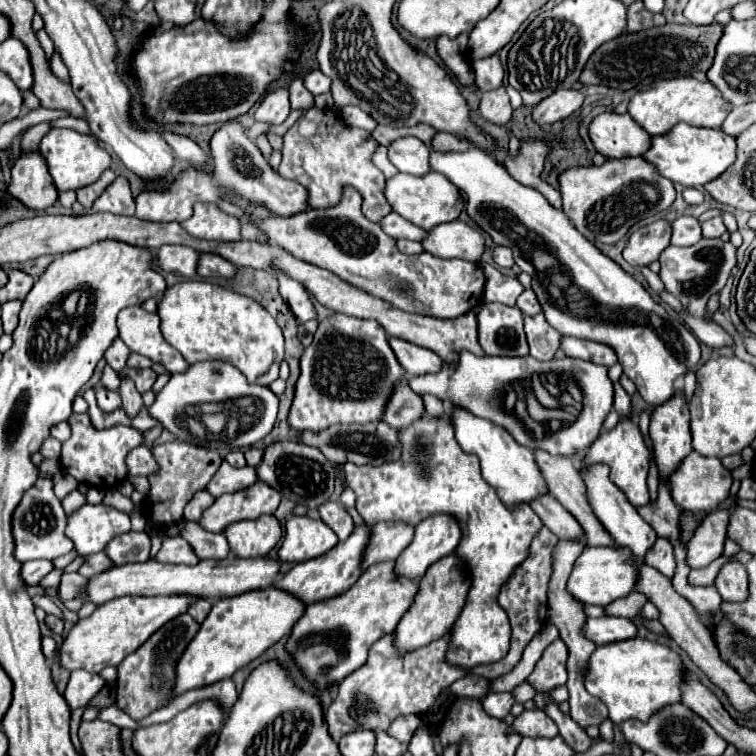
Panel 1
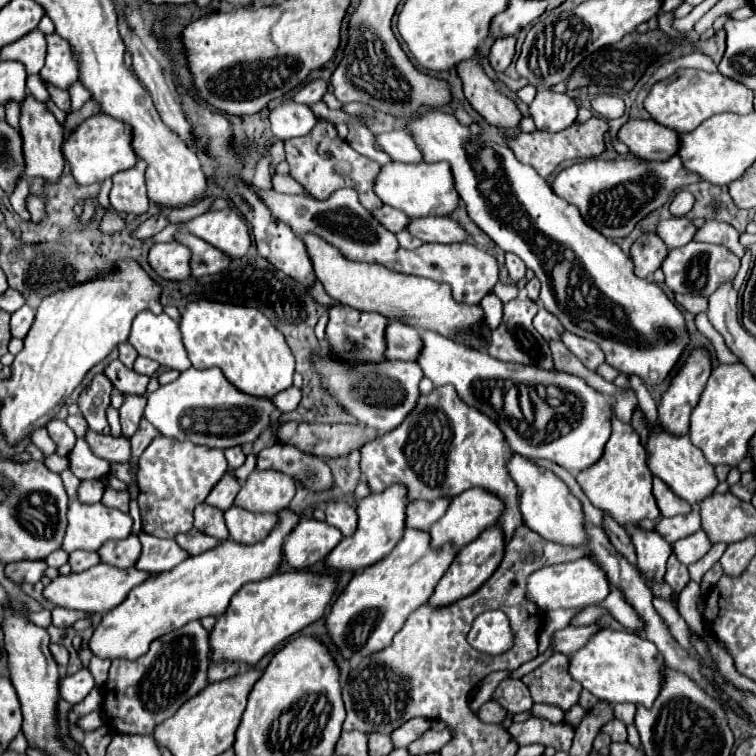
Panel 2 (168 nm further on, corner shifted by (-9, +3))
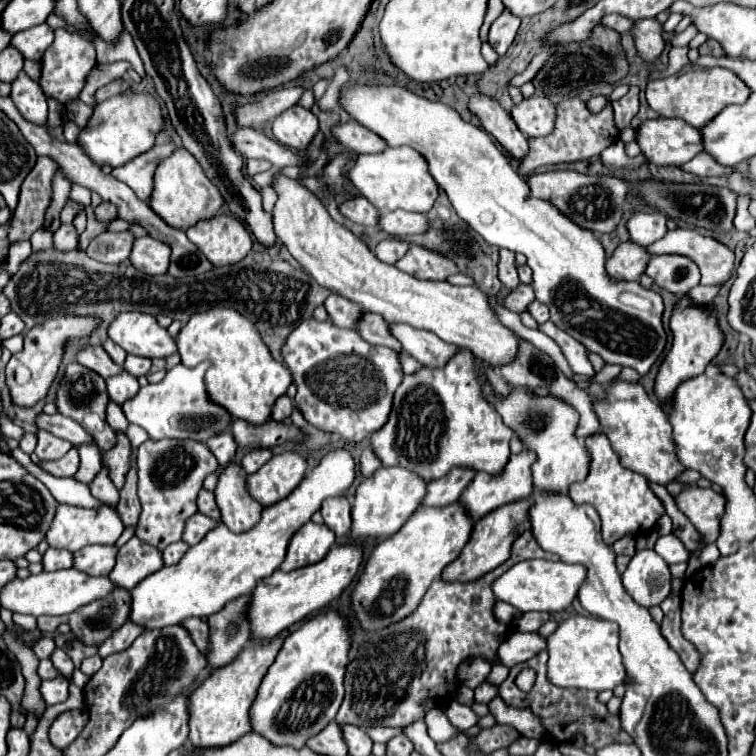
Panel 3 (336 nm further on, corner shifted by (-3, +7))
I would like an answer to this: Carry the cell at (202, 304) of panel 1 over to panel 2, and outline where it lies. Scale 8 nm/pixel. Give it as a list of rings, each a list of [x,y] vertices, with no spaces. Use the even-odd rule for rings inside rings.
[[[196,297],[182,309],[180,333],[196,369],[220,367],[228,381],[244,393],[274,397],[292,385],[294,357],[286,337],[258,309]]]

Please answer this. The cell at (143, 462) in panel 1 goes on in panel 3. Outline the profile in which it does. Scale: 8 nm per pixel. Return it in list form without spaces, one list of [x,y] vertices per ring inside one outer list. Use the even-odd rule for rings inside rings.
[[[40,413],[36,417],[36,427],[38,429],[44,429],[48,433],[54,433],[56,437],[60,439],[66,439],[74,445],[80,445],[80,443],[90,443],[92,437],[82,429],[82,425],[78,425],[76,421],[72,421],[70,417],[64,417],[64,415],[46,415],[46,413]]]

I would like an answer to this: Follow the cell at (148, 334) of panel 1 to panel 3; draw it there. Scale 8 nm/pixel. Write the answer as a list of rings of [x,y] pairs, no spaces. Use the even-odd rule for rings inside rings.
[[[126,311],[126,313],[120,313],[108,327],[108,337],[120,345],[126,353],[130,355],[142,355],[142,357],[148,357],[148,359],[154,359],[154,357],[168,357],[176,351],[176,343],[174,339],[168,335],[168,331],[164,327],[158,325],[156,317],[150,317],[146,313],[140,313],[140,311]]]

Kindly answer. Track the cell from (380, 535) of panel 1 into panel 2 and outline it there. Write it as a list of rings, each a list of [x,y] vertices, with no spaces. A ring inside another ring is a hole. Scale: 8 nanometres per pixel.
[[[416,501],[416,505],[406,507],[406,527],[428,531],[444,515],[446,507],[448,507],[448,501]]]

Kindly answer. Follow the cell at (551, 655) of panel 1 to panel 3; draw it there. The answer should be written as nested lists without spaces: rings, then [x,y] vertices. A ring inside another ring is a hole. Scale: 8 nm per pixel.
[[[540,651],[530,661],[524,661],[524,663],[520,663],[520,665],[516,665],[516,667],[510,669],[510,673],[508,673],[506,681],[500,685],[500,693],[498,693],[504,699],[504,703],[506,705],[512,705],[512,707],[520,707],[520,709],[526,707],[536,717],[540,717],[542,727],[546,731],[546,737],[552,739],[552,743],[556,743],[556,745],[570,743],[570,739],[574,739],[576,735],[582,735],[584,741],[586,741],[586,745],[592,745],[594,749],[606,747],[610,743],[628,743],[630,745],[632,743],[630,735],[620,727],[620,719],[618,717],[612,717],[608,713],[606,705],[598,701],[598,693],[594,693],[594,691],[582,691],[582,689],[558,689],[556,685],[550,685],[548,677],[546,677],[546,657],[548,657],[548,653],[546,651]],[[524,667],[532,667],[538,673],[536,685],[532,687],[530,693],[522,693],[514,685],[516,675]]]

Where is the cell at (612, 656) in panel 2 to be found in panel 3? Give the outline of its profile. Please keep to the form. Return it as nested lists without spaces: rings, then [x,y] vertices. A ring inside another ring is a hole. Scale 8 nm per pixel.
[[[570,617],[560,621],[556,631],[546,637],[548,679],[556,687],[604,691],[624,683],[626,671],[618,653],[618,625],[596,617]]]

